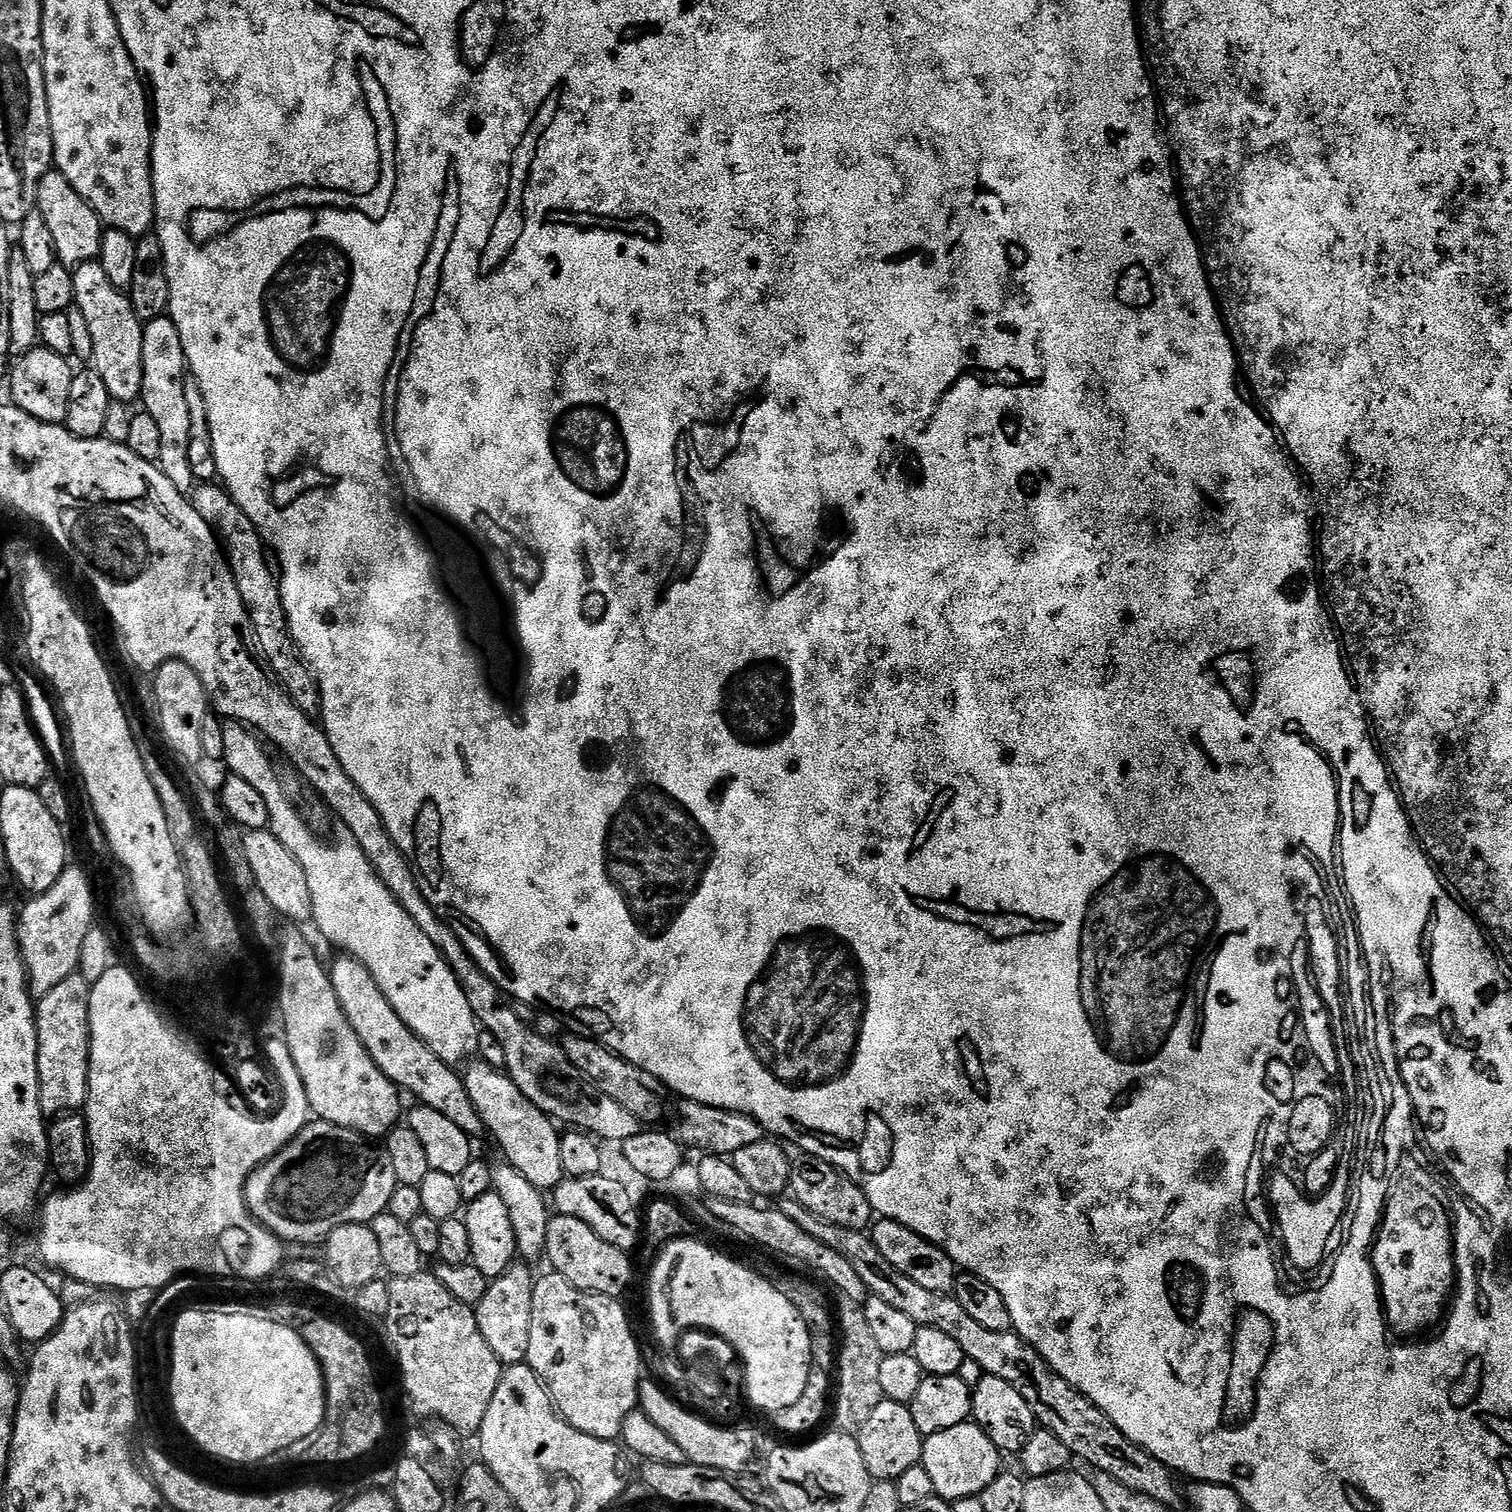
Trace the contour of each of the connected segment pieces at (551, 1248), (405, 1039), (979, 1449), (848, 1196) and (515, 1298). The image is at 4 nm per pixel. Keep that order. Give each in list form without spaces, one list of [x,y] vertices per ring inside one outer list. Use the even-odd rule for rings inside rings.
[[[556,1214],[549,1219],[544,1254],[547,1263],[552,1263],[551,1271],[566,1278],[566,1282],[583,1292],[620,1298],[632,1284],[629,1253],[618,1250],[618,1246],[610,1246],[610,1242],[602,1242],[602,1238],[598,1238],[598,1234],[594,1234],[594,1230],[586,1226],[586,1222],[578,1222],[578,1218],[566,1218]]]
[[[340,954],[337,957],[329,967],[331,984],[334,986],[335,994],[338,995],[339,1004],[343,1008],[343,1013],[346,1014],[347,1021],[358,1034],[359,1040],[366,1046],[373,1062],[382,1070],[382,1074],[386,1074],[386,1078],[390,1078],[396,1083],[397,1088],[405,1093],[413,1092],[420,1099],[417,1101],[423,1107],[438,1110],[438,1114],[450,1118],[450,1122],[454,1122],[454,1126],[458,1126],[458,1130],[462,1130],[469,1138],[477,1138],[476,1136],[480,1135],[483,1137],[486,1129],[478,1110],[470,1102],[463,1075],[455,1067],[442,1062],[442,1058],[438,1058],[438,1054],[434,1054],[434,1050],[430,1050],[430,1046],[426,1046],[426,1042],[422,1042],[422,1038],[418,1034],[414,1034],[410,1030],[410,1026],[406,1026],[406,1022],[402,1022],[402,1018],[398,1018],[394,1006],[390,1006],[390,1002],[382,994],[378,984],[374,982],[373,975],[366,966],[347,954]]]
[[[965,1422],[950,1426],[950,1430],[925,1436],[920,1463],[934,1482],[935,1495],[951,1502],[979,1496],[982,1490],[986,1490],[986,1486],[990,1486],[990,1482],[994,1482],[994,1478],[1002,1471],[1000,1459],[1000,1449],[994,1446],[994,1442],[990,1442],[990,1438],[986,1438],[983,1430],[975,1422]]]
[[[800,1154],[797,1157],[792,1160],[788,1179],[791,1199],[802,1202],[802,1206],[806,1206],[810,1214],[818,1214],[818,1218],[834,1222],[834,1226],[846,1226],[846,1230],[863,1232],[873,1223],[870,1198],[866,1198],[864,1191],[845,1172],[817,1156]]]
[[[516,1262],[507,1268],[497,1280],[489,1283],[486,1298],[474,1306],[478,1330],[490,1345],[490,1350],[498,1354],[501,1364],[523,1364],[530,1350],[530,1314],[534,1310],[534,1286],[536,1280],[527,1263]]]

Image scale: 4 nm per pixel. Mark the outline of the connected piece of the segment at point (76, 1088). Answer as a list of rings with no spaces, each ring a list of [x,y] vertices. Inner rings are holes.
[[[79,974],[65,978],[35,1005],[38,1030],[38,1098],[45,1117],[76,1114],[88,1103],[92,1037],[88,1035],[92,985]]]

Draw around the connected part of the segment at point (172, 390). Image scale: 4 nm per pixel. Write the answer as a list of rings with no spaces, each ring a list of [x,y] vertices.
[[[165,314],[147,321],[142,334],[142,390],[139,403],[143,411],[148,412],[158,426],[162,442],[162,454],[158,461],[160,472],[166,474],[170,482],[174,482],[174,490],[185,494],[191,493],[194,488],[194,481],[190,474],[190,409],[186,406],[186,386],[184,385],[187,372],[188,359],[182,350],[182,338],[178,334],[178,326],[172,317]]]

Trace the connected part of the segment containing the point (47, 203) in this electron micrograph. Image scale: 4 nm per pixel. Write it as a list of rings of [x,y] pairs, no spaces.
[[[49,170],[40,179],[35,211],[46,218],[46,227],[54,238],[57,261],[64,268],[74,270],[83,264],[93,263],[99,257],[105,225],[101,224],[98,214],[84,201],[82,194],[78,194],[78,190],[74,190],[74,186],[66,182],[61,172]]]

